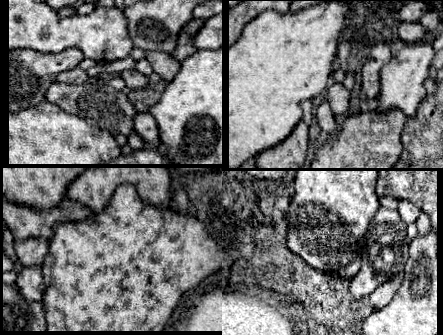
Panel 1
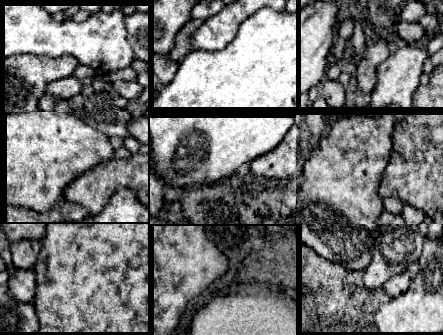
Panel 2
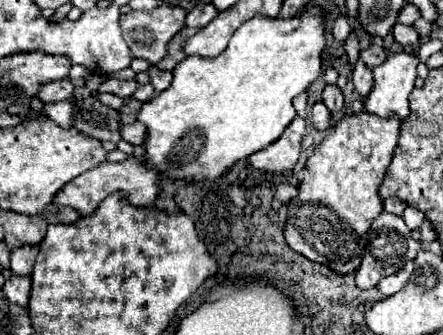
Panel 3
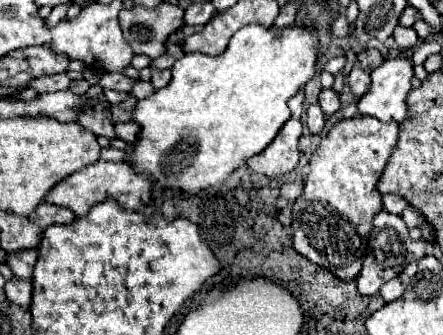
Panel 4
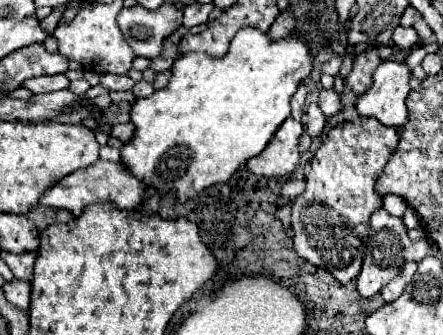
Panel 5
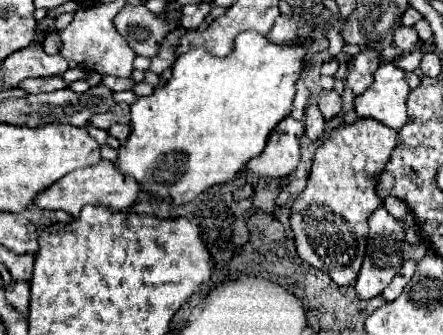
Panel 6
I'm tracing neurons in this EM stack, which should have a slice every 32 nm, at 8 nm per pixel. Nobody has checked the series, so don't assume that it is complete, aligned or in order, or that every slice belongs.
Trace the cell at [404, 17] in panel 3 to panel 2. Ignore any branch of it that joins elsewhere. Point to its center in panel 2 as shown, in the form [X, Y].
[413, 11]

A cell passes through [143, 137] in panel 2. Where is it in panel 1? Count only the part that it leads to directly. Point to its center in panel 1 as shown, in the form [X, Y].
[145, 125]

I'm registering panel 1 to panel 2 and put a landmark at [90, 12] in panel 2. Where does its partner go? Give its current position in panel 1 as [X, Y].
[92, 6]

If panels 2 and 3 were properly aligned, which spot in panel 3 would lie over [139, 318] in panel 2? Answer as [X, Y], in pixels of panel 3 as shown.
[135, 327]

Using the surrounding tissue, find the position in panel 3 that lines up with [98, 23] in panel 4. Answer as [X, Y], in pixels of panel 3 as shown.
[97, 27]

